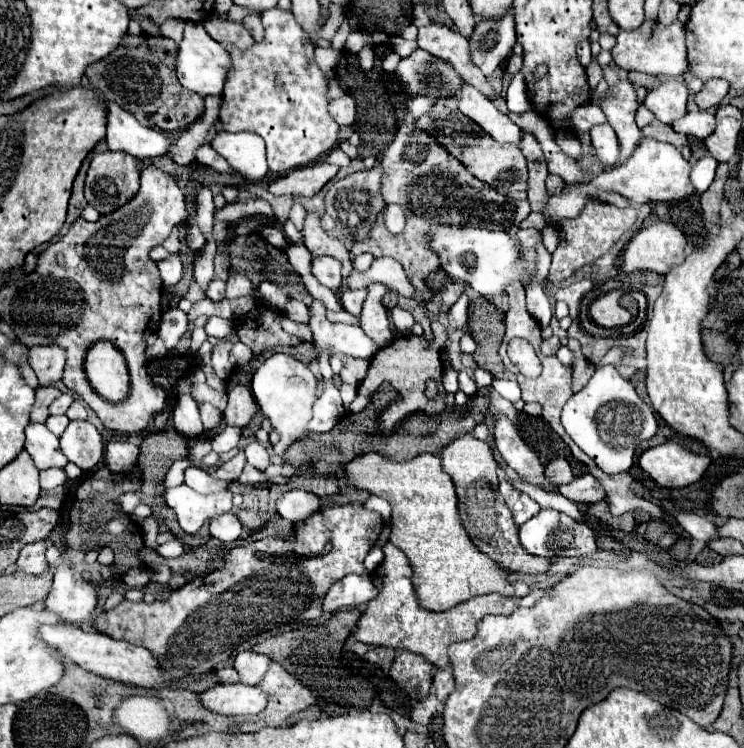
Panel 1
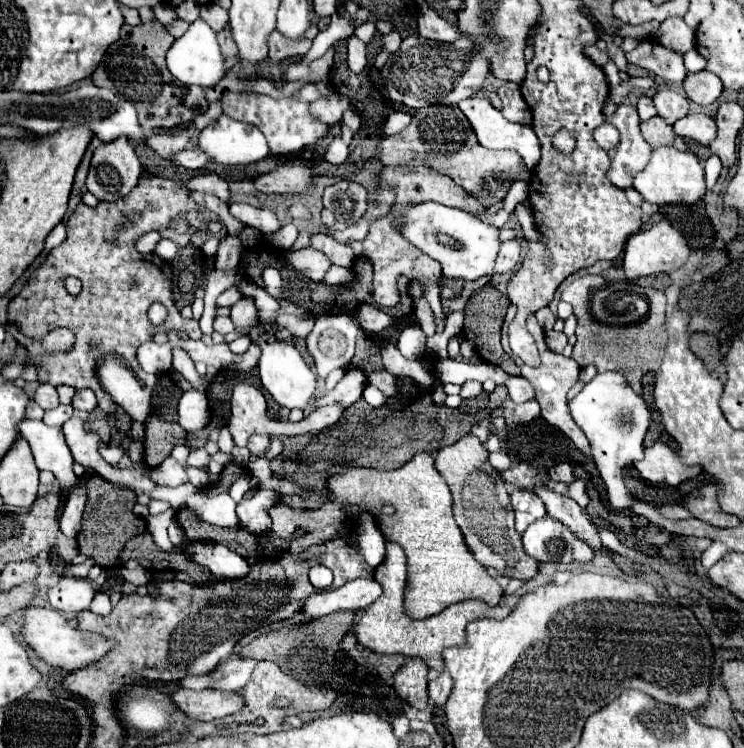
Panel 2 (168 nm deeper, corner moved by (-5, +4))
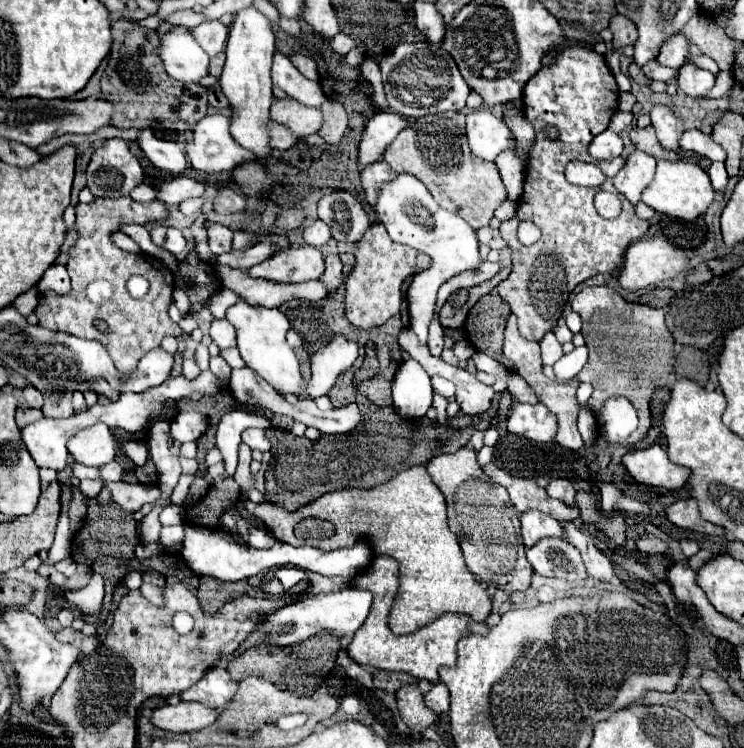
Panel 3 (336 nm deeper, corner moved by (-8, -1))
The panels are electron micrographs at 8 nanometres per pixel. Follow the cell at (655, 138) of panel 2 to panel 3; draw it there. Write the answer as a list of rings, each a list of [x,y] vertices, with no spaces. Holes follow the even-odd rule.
[[[654,126],[632,128],[630,130],[630,140],[632,140],[632,144],[638,150],[644,150],[644,152],[648,152],[654,158],[666,158],[666,160],[676,160],[678,158],[678,152],[672,152],[672,150],[662,148],[662,144],[658,142],[658,138],[654,134]]]

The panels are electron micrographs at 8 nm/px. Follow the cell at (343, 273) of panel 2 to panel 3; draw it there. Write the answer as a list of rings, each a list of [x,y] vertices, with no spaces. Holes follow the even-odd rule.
[[[220,268],[220,280],[226,288],[238,292],[250,306],[276,308],[286,300],[322,300],[326,298],[326,286],[320,280],[310,280],[304,284],[280,284],[262,278],[248,278],[240,270]]]

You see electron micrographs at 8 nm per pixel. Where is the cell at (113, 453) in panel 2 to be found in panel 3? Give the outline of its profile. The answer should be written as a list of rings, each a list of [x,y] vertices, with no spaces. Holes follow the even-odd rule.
[[[102,422],[80,430],[68,442],[68,452],[86,466],[104,466],[116,456],[116,442],[110,428]]]

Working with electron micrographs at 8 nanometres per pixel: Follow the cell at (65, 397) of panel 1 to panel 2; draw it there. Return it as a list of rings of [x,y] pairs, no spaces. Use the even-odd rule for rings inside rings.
[[[39,385],[33,399],[37,401],[39,407],[47,409],[55,409],[59,405],[59,397],[57,397],[57,389],[53,385]]]

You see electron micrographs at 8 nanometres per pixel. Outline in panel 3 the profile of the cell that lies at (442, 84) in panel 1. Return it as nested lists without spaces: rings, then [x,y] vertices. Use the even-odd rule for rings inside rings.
[[[432,42],[396,46],[382,58],[380,70],[390,110],[406,118],[420,118],[444,110],[462,110],[466,106],[468,94],[472,92],[460,74],[458,64],[454,64],[454,58],[442,46]]]

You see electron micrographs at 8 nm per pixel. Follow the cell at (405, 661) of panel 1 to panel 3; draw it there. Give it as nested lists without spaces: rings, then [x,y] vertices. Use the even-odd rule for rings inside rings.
[[[416,682],[402,686],[396,692],[396,700],[398,700],[398,708],[400,708],[404,722],[412,730],[422,732],[424,728],[428,728],[436,720],[436,714],[424,704],[424,696],[422,696]]]

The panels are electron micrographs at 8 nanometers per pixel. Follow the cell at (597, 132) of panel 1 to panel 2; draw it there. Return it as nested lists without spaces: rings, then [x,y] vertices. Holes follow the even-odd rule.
[[[603,123],[601,127],[597,127],[597,129],[593,131],[593,139],[595,139],[595,143],[597,143],[601,149],[611,151],[611,149],[615,149],[617,143],[619,143],[619,131],[617,131],[611,123]]]

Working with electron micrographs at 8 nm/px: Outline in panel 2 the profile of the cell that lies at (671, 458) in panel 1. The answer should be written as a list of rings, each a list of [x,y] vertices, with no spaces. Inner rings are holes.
[[[655,441],[653,447],[645,449],[645,457],[633,465],[645,481],[665,485],[679,485],[701,473],[699,465],[689,467],[681,463],[679,455],[673,449],[669,449],[663,441]]]

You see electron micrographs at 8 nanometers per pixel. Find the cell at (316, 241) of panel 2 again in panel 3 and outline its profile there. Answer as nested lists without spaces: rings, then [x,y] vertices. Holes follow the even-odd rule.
[[[338,254],[326,256],[326,272],[322,282],[328,284],[328,292],[334,292],[342,284],[342,260]]]

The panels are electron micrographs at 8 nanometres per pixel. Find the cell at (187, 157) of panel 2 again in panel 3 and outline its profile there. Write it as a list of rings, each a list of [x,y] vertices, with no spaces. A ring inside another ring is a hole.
[[[150,130],[140,132],[140,148],[144,150],[146,158],[160,170],[168,170],[172,174],[184,174],[188,168],[188,156],[182,152],[178,142],[170,140],[158,140]]]

